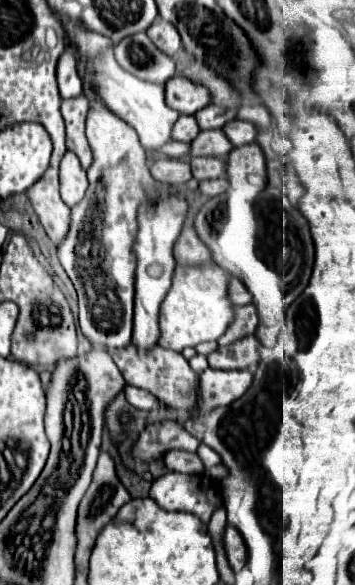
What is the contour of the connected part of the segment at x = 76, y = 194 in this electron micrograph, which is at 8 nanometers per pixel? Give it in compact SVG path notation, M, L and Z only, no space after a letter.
M67 152L61 160L59 182L61 182L61 198L67 206L77 204L87 190L87 174L83 166L79 166L79 158L73 152Z

